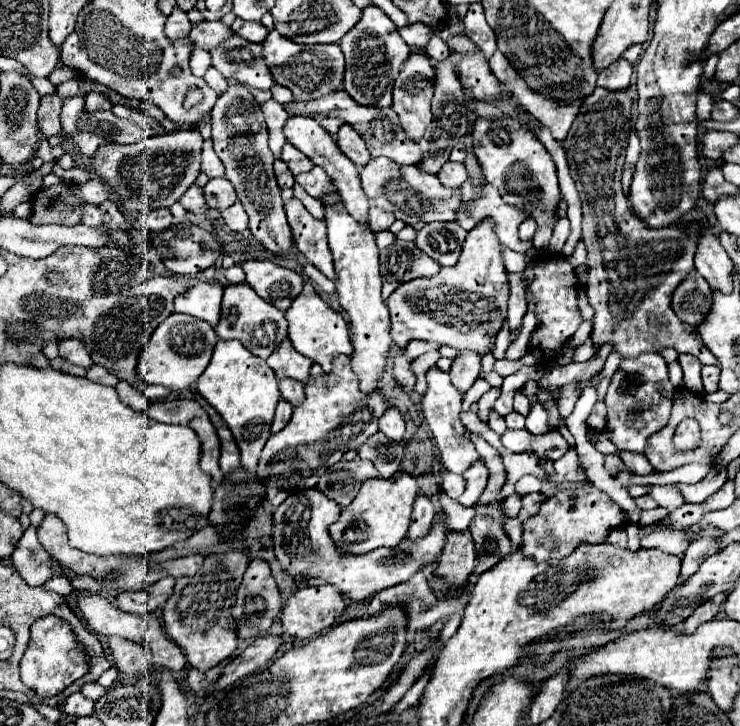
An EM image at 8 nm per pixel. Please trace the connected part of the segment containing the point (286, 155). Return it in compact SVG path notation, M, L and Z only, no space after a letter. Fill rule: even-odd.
M285 143L281 159L289 165L289 169L291 169L293 175L299 175L299 173L305 173L305 171L313 169L313 161L307 155L299 153L291 143Z

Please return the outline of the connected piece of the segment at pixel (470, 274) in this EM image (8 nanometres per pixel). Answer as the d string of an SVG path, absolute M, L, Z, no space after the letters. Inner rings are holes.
M491 217L481 219L469 233L461 249L461 257L455 267L441 269L435 277L429 279L413 279L407 283L401 283L387 301L389 313L391 313L391 337L399 347L405 347L411 339L425 339L435 343L445 343L457 351L477 351L479 355L485 355L491 351L493 333L499 333L507 319L507 301L509 301L509 279L507 279L505 263L503 263L503 245L497 239L495 233L495 221ZM445 287L453 291L467 291L467 293L479 293L479 297L427 297L429 289L443 289L441 295L445 295Z

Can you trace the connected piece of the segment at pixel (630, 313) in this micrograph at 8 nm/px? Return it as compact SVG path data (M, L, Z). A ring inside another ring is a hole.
M595 87L595 91L581 103L581 109L563 139L563 149L569 161L571 177L575 179L581 203L583 203L583 241L587 245L587 299L595 309L591 341L595 351L603 345L611 345L613 353L621 353L623 359L633 359L641 353L659 353L661 349L673 347L677 353L691 353L703 365L717 365L717 359L701 343L697 329L679 323L673 307L671 295L675 287L695 269L695 253L699 247L699 237L705 227L701 221L691 221L685 227L665 227L663 231L647 231L635 215L629 211L629 201L621 187L621 173L625 161L625 149L631 133L631 95L629 89L611 91L605 87Z

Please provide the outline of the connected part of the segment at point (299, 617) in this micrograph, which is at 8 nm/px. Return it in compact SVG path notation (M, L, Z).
M333 585L299 589L283 607L281 623L295 639L313 639L329 629L347 607L347 597Z

